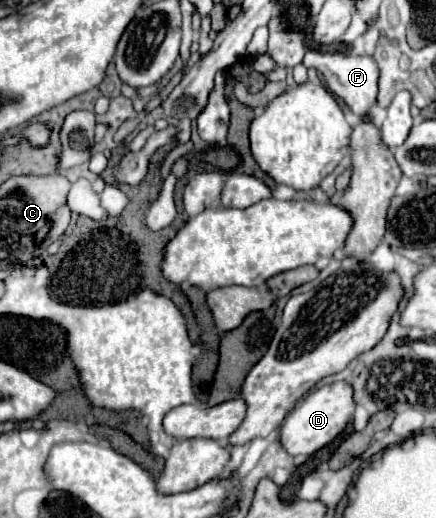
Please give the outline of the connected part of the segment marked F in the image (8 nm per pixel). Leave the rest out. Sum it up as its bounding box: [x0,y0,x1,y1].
[304,51,378,121]

